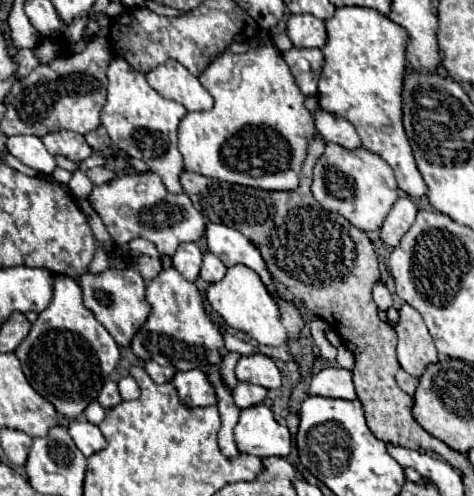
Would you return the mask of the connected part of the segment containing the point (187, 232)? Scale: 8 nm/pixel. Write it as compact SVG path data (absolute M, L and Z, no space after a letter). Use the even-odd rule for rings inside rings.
M148 171L148 173L126 173L114 177L110 183L94 185L88 201L94 211L102 219L110 237L120 245L142 237L156 243L162 255L172 255L176 247L184 241L198 241L206 233L206 219L204 215L192 205L186 193L170 193L162 179Z

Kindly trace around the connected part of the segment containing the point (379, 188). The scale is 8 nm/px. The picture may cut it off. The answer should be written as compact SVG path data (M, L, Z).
M326 143L324 153L314 165L312 193L328 211L342 215L362 231L378 231L388 211L400 197L394 171L380 155L364 147L350 151L336 143Z

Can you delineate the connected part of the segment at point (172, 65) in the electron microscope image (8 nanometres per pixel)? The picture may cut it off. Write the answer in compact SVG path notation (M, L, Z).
M174 59L146 73L146 79L150 79L150 87L154 87L164 99L178 101L188 111L208 111L214 105L214 99L200 85L198 77Z

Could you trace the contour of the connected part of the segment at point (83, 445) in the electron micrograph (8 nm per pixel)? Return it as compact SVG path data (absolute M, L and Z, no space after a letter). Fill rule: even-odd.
M84 419L70 421L68 433L74 439L76 447L84 453L84 457L90 457L92 453L96 453L96 451L100 451L100 449L106 447L106 439L104 439L102 431L96 425L86 423Z

